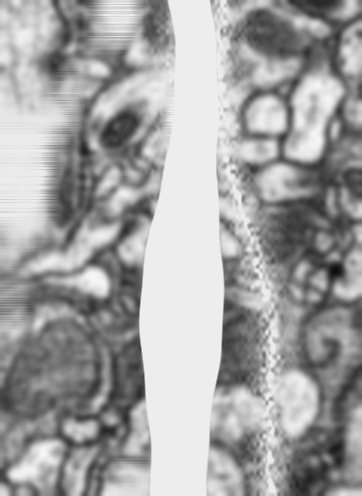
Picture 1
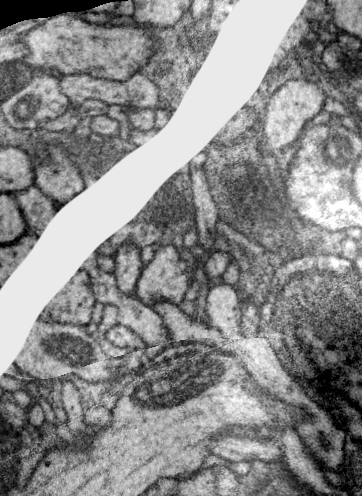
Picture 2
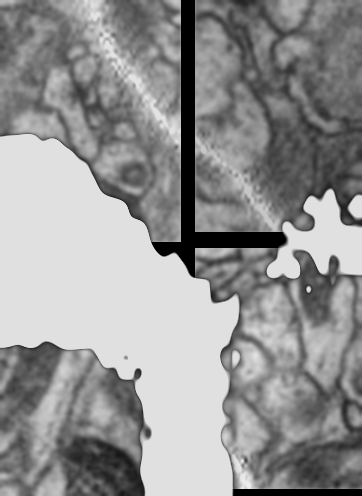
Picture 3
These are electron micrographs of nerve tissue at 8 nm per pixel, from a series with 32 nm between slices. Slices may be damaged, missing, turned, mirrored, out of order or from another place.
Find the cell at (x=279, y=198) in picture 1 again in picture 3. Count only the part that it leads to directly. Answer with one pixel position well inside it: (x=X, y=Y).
(x=166, y=78)

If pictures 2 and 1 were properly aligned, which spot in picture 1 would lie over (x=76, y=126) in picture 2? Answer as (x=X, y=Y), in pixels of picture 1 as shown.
(x=324, y=217)

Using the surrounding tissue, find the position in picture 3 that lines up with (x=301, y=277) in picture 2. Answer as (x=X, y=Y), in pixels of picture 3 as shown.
(x=323, y=109)

